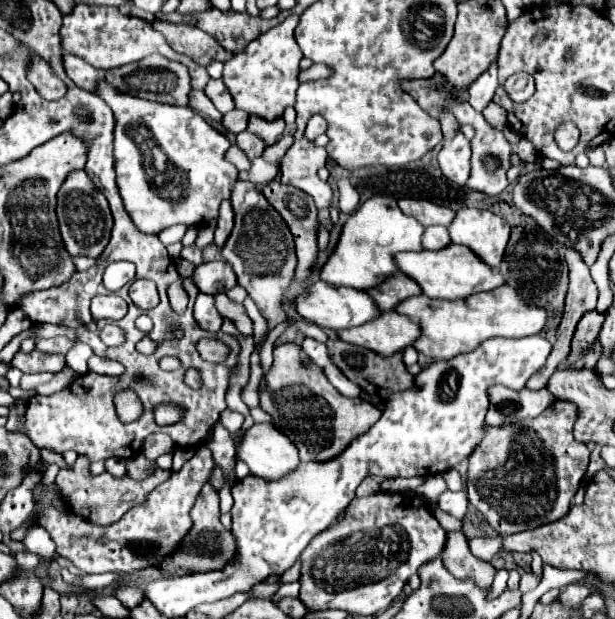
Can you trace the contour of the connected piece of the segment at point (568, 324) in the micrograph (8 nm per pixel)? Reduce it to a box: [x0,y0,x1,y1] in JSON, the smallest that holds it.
[527,250,597,390]

